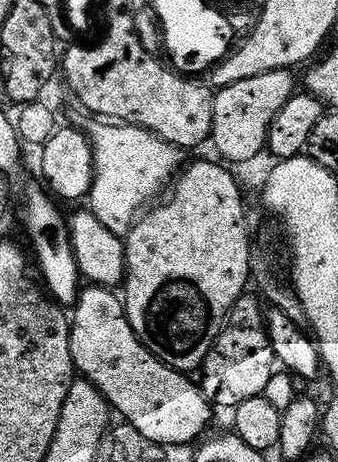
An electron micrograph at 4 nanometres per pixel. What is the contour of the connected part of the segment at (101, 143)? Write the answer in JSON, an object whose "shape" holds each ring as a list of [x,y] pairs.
{"shape":[[[93,120],[85,132],[93,154],[93,180],[88,209],[112,233],[123,236],[132,227],[141,204],[151,199],[178,171],[180,151],[136,124]]]}

